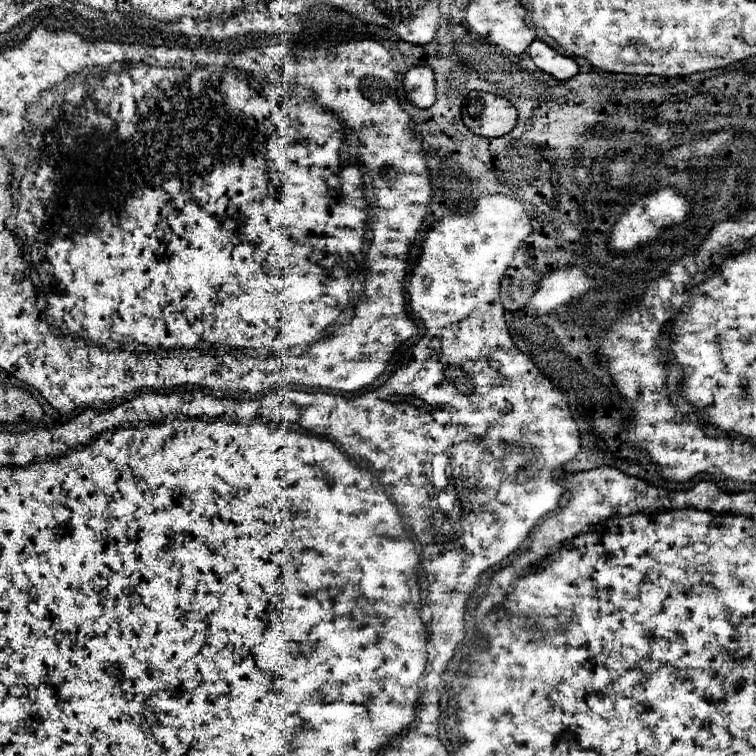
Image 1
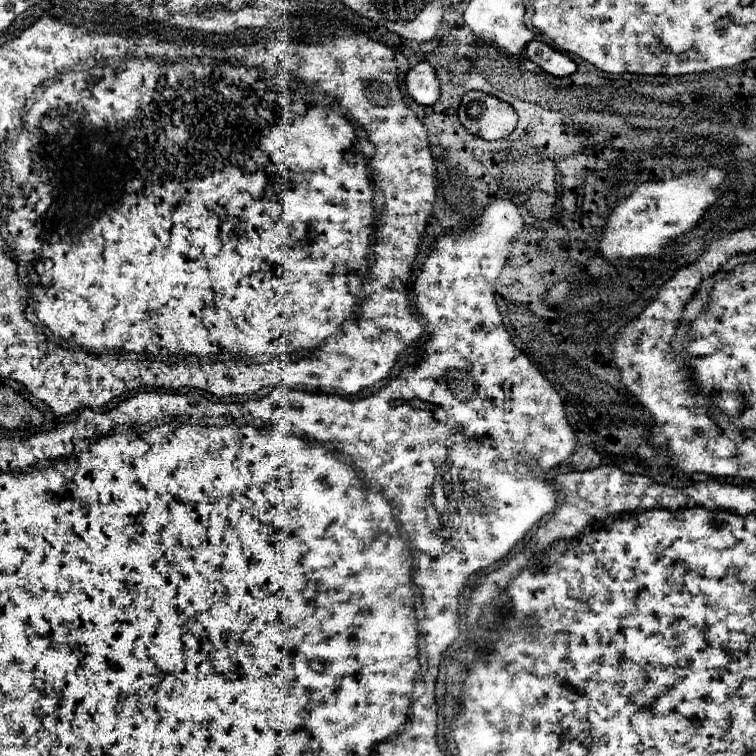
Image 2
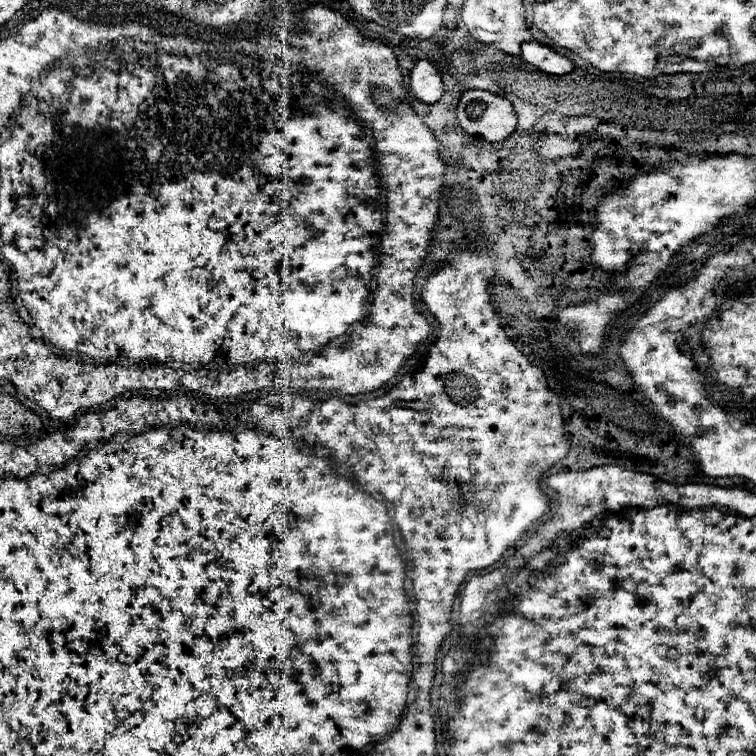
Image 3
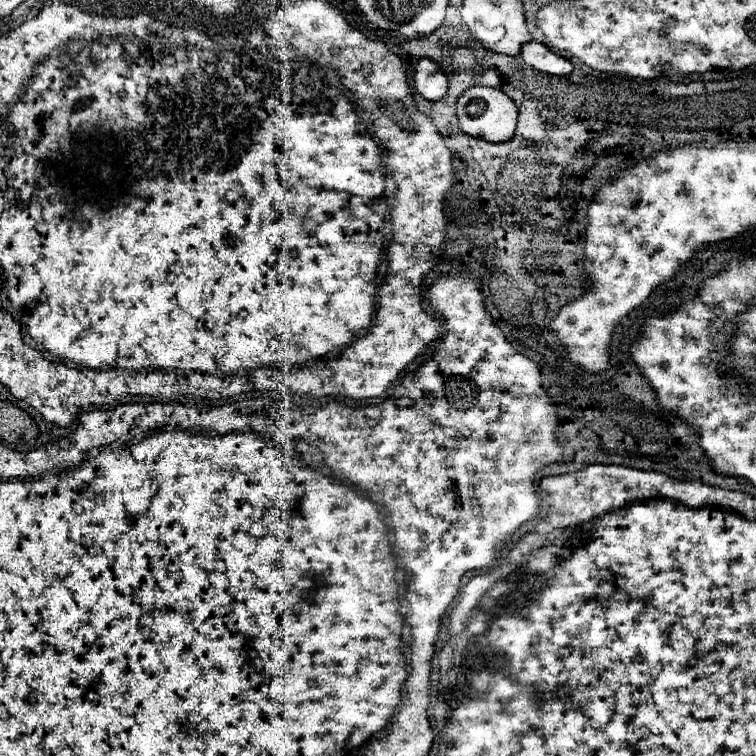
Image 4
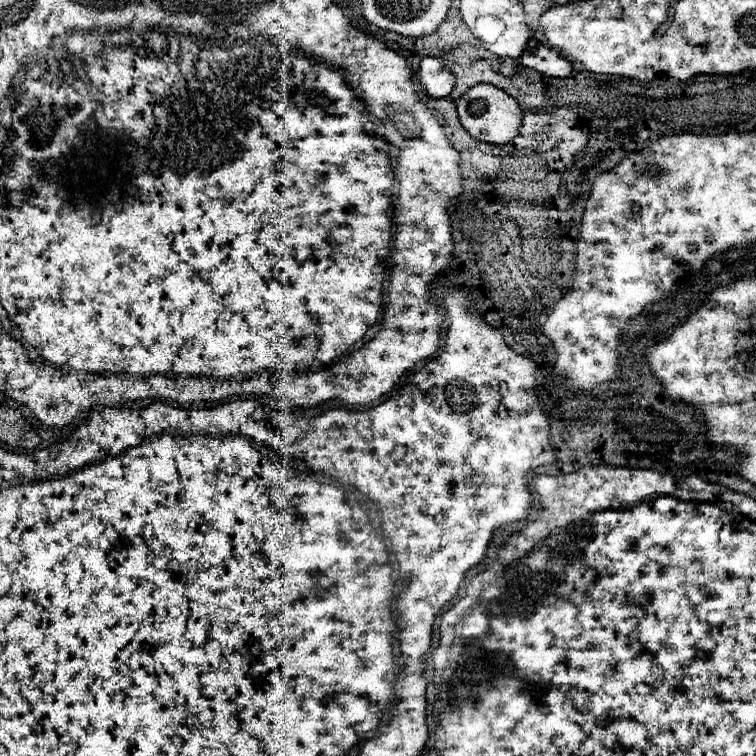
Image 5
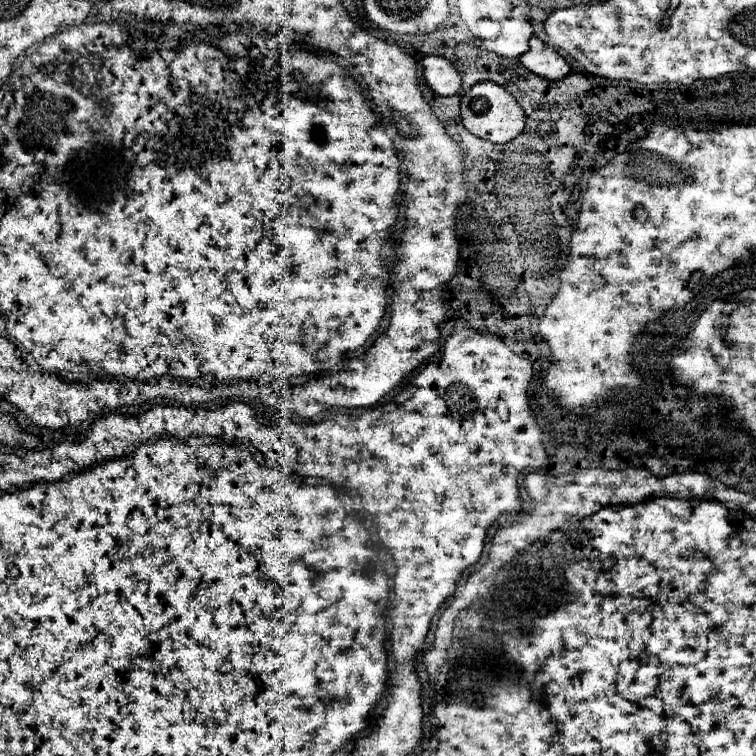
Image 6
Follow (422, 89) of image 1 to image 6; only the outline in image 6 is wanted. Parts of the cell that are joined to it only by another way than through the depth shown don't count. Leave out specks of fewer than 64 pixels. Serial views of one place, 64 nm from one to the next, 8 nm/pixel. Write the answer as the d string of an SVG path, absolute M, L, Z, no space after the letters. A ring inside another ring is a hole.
M424 56L424 80L436 96L454 96L460 92L460 76L442 56Z

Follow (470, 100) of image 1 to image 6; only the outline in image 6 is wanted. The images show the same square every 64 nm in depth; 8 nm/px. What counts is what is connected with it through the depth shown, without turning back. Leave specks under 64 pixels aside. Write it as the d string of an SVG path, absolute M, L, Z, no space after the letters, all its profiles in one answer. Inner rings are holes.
M494 82L474 84L470 88L470 92L462 96L460 116L462 116L462 124L468 128L468 132L472 132L474 136L484 138L488 142L494 142L494 144L506 144L510 140L514 140L516 136L520 136L524 130L524 120L526 120L524 110L518 106L514 96Z

